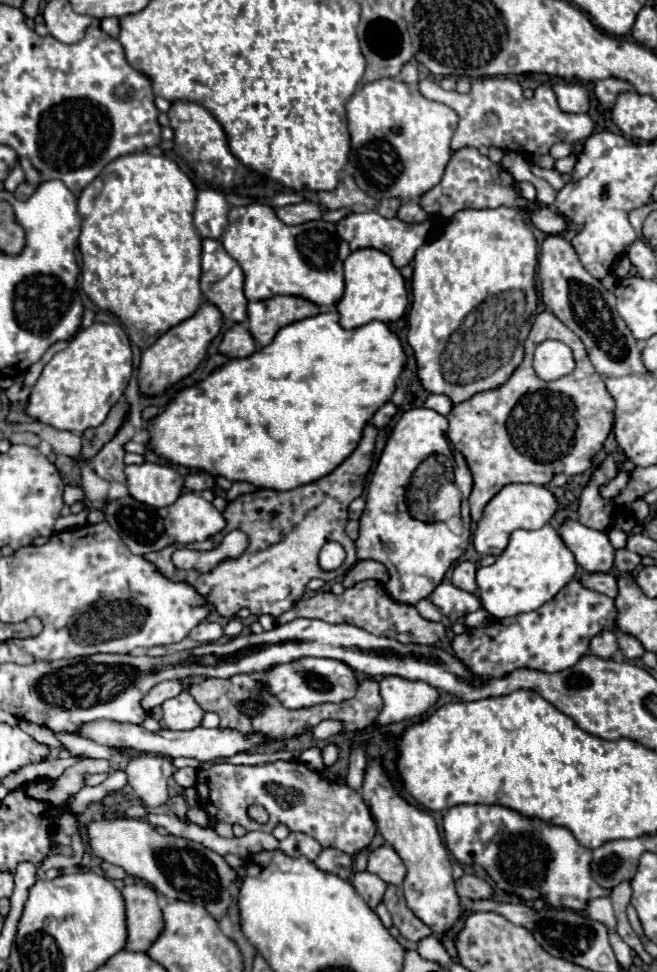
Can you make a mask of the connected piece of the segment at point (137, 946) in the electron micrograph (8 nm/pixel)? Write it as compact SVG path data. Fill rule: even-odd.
M148 883L124 885L128 941L126 951L148 951L164 931L164 917L158 905L158 893Z

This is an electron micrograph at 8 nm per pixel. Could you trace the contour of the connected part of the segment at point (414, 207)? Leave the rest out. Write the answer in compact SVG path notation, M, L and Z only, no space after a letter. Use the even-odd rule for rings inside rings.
M404 203L400 209L398 209L398 219L406 221L406 223L420 223L428 217L428 213L418 205L418 203Z

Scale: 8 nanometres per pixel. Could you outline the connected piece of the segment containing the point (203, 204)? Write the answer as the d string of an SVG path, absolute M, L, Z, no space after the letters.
M202 189L198 191L196 209L194 209L194 225L202 237L220 239L224 227L228 225L230 205L226 195L218 189Z

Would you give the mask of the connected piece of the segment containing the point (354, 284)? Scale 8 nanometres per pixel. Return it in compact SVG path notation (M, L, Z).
M356 249L344 261L344 295L336 303L340 313L340 327L356 329L370 321L398 321L408 305L408 293L404 277L392 265L390 257L376 249Z

